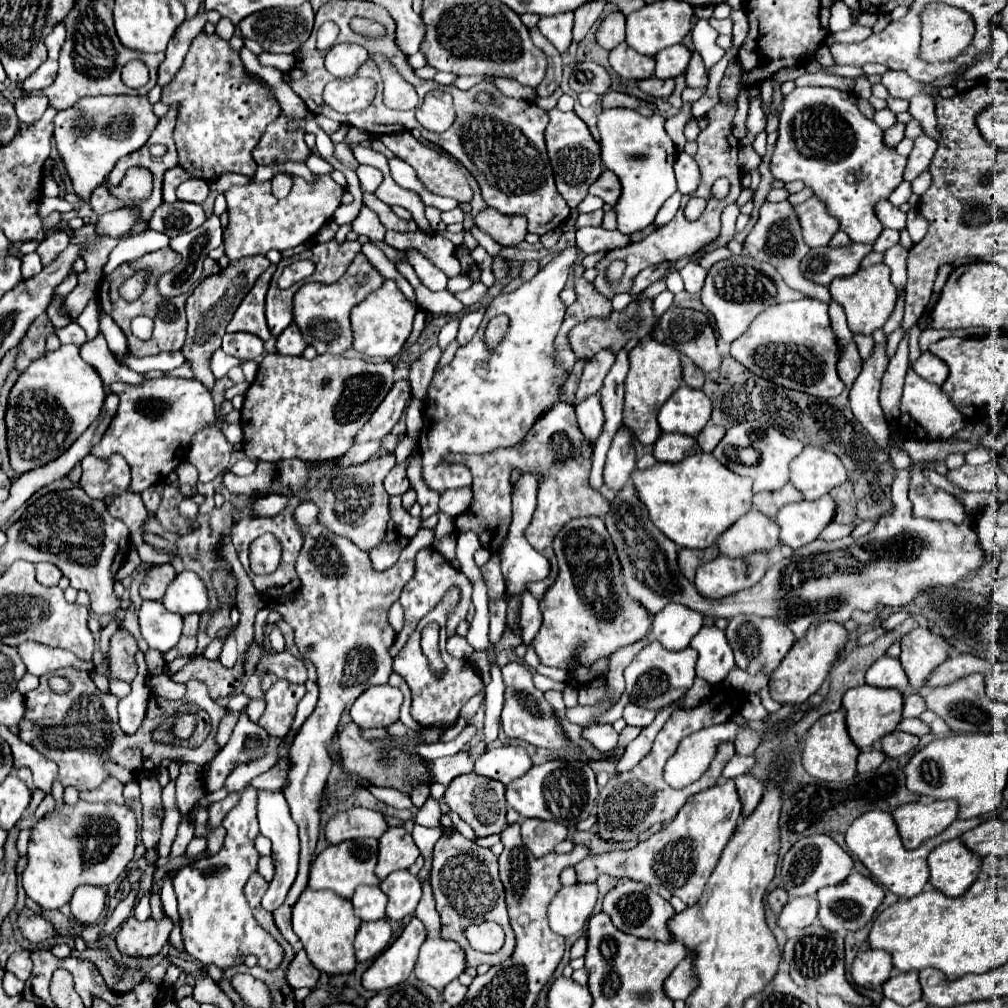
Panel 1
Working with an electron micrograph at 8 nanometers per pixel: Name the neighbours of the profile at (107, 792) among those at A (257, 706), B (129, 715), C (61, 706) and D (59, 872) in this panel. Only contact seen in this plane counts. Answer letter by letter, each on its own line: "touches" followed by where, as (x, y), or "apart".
A: apart
B: apart
C: touches (95, 787)
D: touches (101, 803)

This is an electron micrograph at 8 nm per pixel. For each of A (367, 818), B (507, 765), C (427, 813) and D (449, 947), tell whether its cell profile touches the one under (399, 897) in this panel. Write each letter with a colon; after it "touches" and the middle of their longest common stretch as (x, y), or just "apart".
A: apart
B: apart
C: apart
D: apart

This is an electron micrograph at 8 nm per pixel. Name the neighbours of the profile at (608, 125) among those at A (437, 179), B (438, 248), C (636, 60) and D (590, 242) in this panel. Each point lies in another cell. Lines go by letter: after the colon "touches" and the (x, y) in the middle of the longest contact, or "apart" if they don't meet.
A: apart
B: apart
C: apart
D: touches (622, 232)

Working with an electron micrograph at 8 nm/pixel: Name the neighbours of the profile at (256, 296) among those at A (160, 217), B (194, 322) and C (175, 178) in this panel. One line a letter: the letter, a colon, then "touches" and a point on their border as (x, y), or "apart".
A: apart
B: touches (245, 295)
C: apart

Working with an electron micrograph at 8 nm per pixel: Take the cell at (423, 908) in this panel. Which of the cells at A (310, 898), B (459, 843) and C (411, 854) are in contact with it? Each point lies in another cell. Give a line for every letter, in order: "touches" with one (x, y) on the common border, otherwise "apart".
A: apart
B: touches (434, 903)
C: apart

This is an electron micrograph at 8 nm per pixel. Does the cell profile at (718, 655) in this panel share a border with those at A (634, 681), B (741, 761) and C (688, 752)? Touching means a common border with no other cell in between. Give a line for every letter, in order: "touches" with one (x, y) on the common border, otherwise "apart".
A: touches (696, 659)
B: apart
C: apart

